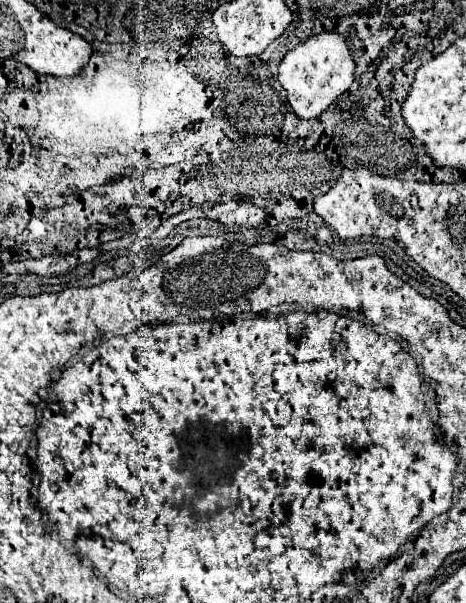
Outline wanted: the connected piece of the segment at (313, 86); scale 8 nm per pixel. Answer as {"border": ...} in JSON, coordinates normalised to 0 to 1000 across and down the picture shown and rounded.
{"border":[[[687,55],[665,61],[644,78],[614,88],[601,104],[601,141],[618,154],[618,167],[644,197],[674,197],[682,194],[717,164],[725,164],[738,151],[751,148],[760,134],[764,104],[755,88],[742,75],[742,61],[721,55]]]}

